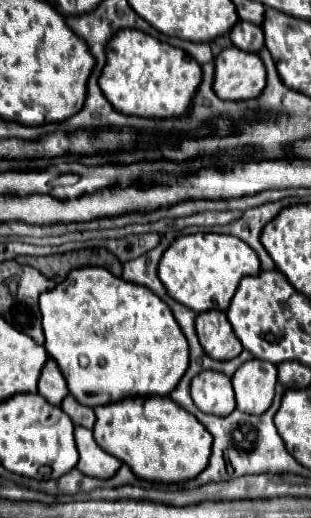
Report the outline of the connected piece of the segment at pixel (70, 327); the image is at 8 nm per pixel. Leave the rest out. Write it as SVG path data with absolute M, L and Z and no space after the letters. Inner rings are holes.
M87 266L71 270L71 274L61 284L41 294L39 308L43 314L45 350L57 362L61 374L67 380L69 392L83 406L95 408L137 394L167 396L187 370L189 346L169 306L151 290L125 282L105 268Z

